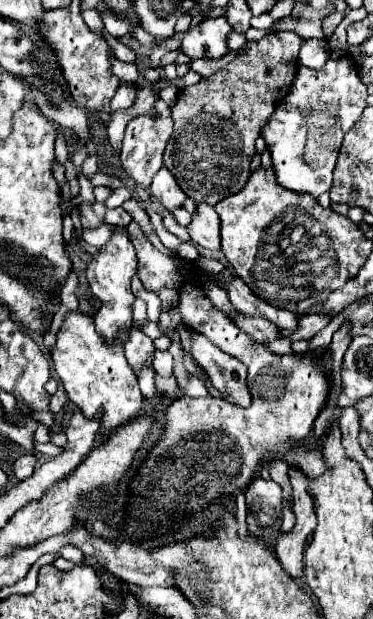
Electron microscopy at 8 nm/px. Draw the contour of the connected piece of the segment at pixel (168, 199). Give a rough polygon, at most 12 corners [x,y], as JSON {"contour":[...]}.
{"contour":[[163,166],[151,194],[167,210],[181,208],[187,198],[173,174]]}

